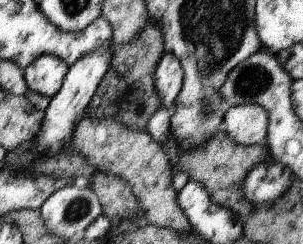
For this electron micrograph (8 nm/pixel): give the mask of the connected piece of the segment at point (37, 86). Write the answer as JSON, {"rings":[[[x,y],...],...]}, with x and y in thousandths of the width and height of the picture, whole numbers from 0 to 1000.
{"rings":[[[142,221],[76,287],[76,307],[89,357],[155,414],[198,373],[224,295],[228,270],[205,242]]]}

